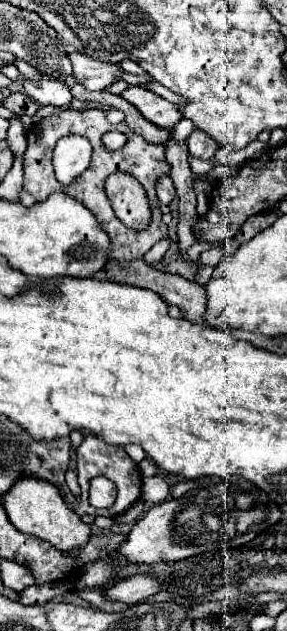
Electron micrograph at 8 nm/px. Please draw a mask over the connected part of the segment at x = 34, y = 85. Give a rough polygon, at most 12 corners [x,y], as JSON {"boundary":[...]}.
{"boundary":[[21,77],[39,105],[67,105],[73,95],[55,79]]}

